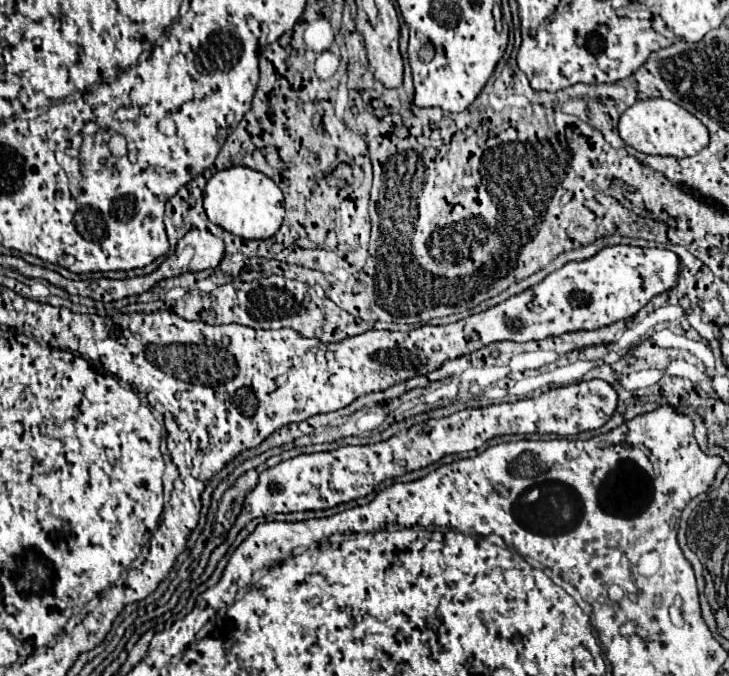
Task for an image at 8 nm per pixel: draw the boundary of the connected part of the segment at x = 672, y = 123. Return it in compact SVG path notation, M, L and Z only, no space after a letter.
M646 99L636 101L628 107L618 123L618 133L626 145L648 155L670 155L670 157L690 157L708 145L708 129L684 107L666 99Z

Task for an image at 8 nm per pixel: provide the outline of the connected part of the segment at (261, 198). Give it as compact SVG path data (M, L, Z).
M248 167L216 173L204 187L204 209L212 223L244 239L270 239L284 221L282 191L270 177Z

